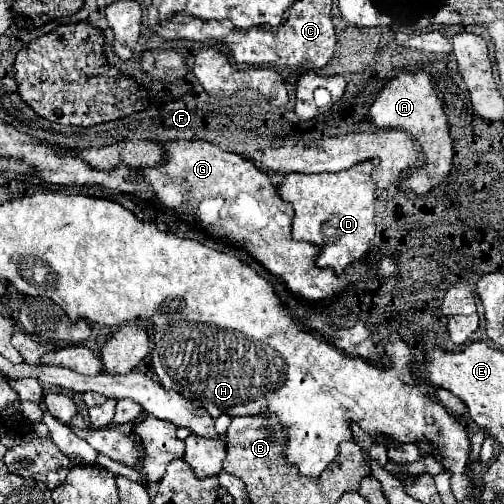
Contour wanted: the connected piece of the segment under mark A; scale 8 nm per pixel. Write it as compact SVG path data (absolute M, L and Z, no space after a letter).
M425 71L417 73L399 73L393 77L377 95L373 105L369 107L369 121L377 125L379 129L403 129L413 135L413 139L421 145L423 155L425 155L425 165L413 171L405 179L405 189L403 191L413 191L417 195L427 193L429 189L435 187L437 181L443 181L445 171L451 169L453 161L453 141L449 137L449 123L447 115L443 111L441 99L433 91L431 75Z

